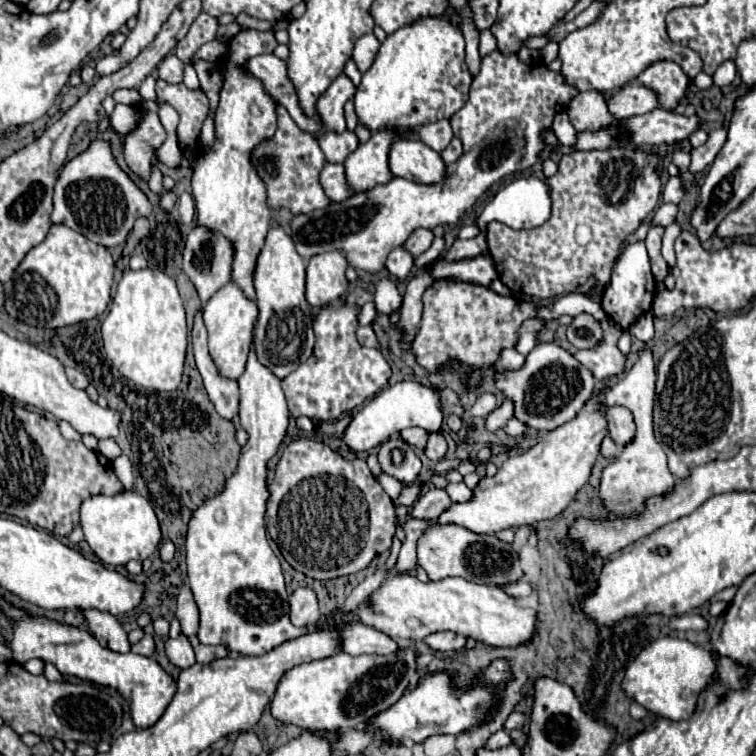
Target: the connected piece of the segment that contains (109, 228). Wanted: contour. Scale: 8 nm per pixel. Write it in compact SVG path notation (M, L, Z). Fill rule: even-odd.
M95 140L87 152L69 160L59 174L53 194L53 224L65 224L67 228L87 236L101 246L119 246L125 242L135 220L151 214L147 196L129 180L129 176L113 160L109 142Z

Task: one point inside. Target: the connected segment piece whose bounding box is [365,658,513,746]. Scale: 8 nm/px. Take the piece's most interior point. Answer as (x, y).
(434, 706)

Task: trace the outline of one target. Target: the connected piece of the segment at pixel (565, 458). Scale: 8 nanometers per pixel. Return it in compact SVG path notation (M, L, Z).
M609 386L601 388L599 394L593 394L587 404L583 406L583 410L569 422L565 422L563 426L551 430L545 434L545 438L541 438L531 450L527 452L521 452L517 456L511 456L509 460L505 460L499 468L499 472L493 476L493 478L483 478L479 482L479 486L473 490L475 496L471 502L465 502L465 504L453 504L451 510L445 510L441 516L439 516L439 524L459 524L471 532L477 532L477 534L495 534L497 530L503 530L503 528L519 528L523 524L535 524L539 520L549 520L549 518L555 518L559 516L567 504L575 498L575 494L587 484L589 476L591 476L591 468L599 456L599 448L601 448L601 442L603 438L607 436L607 418L605 418L605 412L607 412L607 406L605 406L605 394L607 394Z

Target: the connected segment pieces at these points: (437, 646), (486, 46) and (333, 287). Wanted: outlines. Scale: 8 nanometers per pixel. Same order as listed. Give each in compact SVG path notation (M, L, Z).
M435 632L435 634L427 636L425 642L437 652L455 652L455 650L465 648L467 638L461 634L455 634L455 632Z
M483 30L483 32L481 32L481 42L479 42L479 52L481 52L481 56L493 52L495 48L497 48L497 40L495 40L493 32L491 32L491 30Z
M341 250L313 256L307 262L307 302L321 308L341 298L349 288L345 278L347 268L349 264Z

